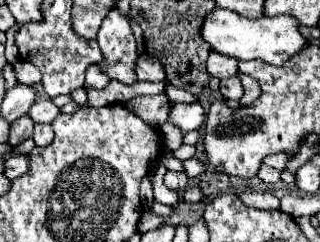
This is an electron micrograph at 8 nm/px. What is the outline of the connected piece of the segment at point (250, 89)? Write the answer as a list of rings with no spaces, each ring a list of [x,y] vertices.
[[[239,74],[239,78],[241,78],[243,86],[245,86],[245,94],[243,94],[243,98],[239,100],[239,104],[241,104],[241,106],[247,106],[247,104],[251,104],[253,100],[257,100],[257,96],[261,96],[261,90],[259,90],[259,84],[257,84],[251,76]]]

